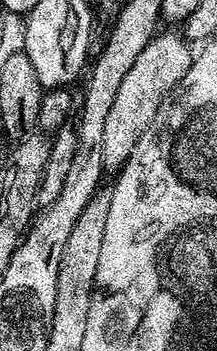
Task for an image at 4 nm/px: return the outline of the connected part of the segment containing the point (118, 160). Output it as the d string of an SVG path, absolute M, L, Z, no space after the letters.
M158 31L147 46L143 46L143 54L135 58L131 70L123 77L123 83L115 93L115 103L107 114L107 122L103 126L101 139L101 163L106 169L120 170L131 158L131 150L143 138L143 130L151 126L151 120L164 102L165 97L173 91L173 87L187 74L193 65L194 53L189 52L190 45L184 35L173 32Z

